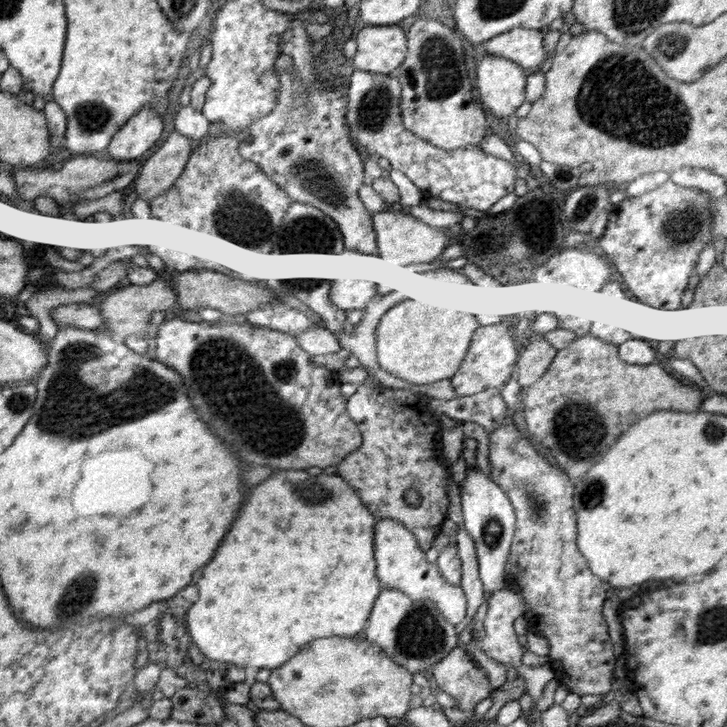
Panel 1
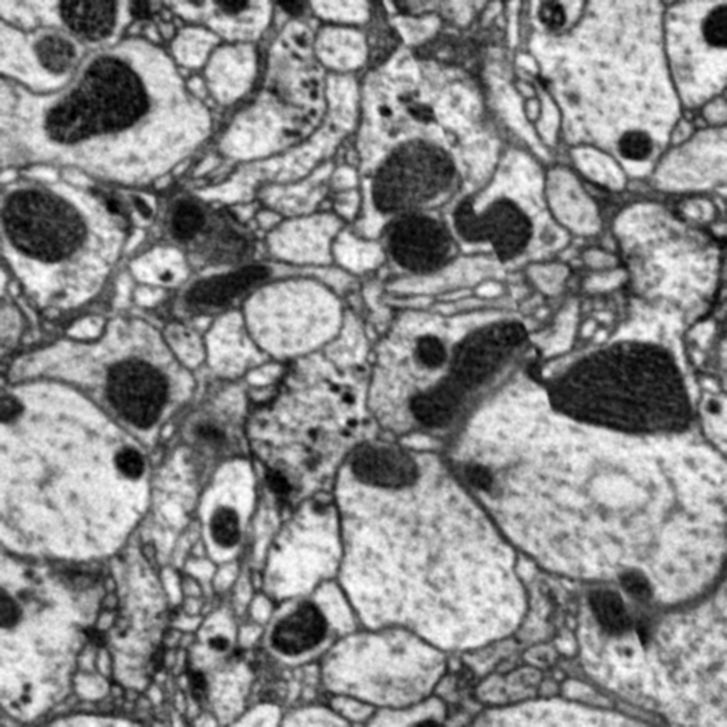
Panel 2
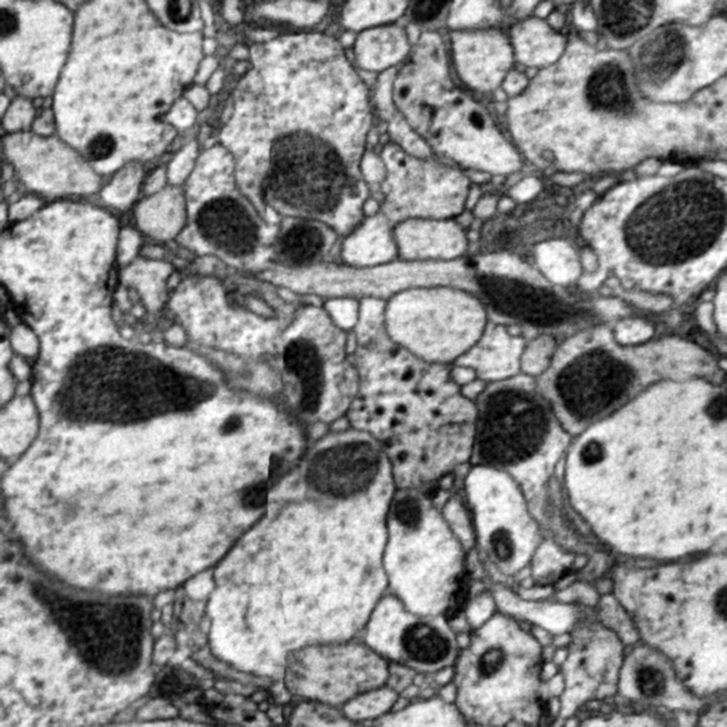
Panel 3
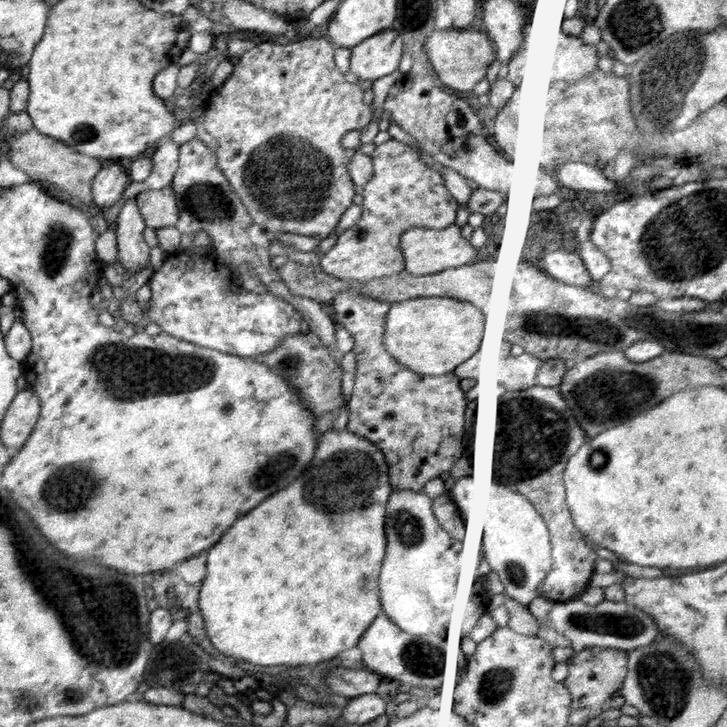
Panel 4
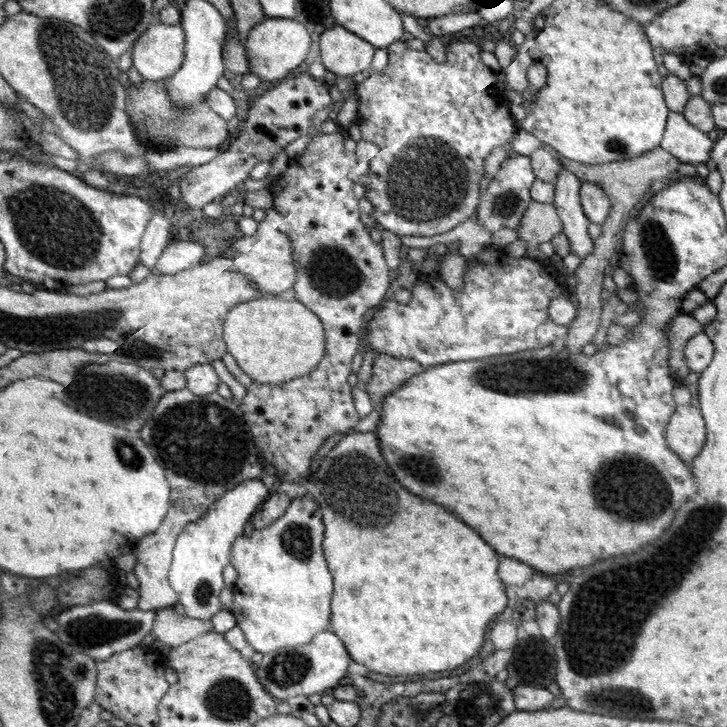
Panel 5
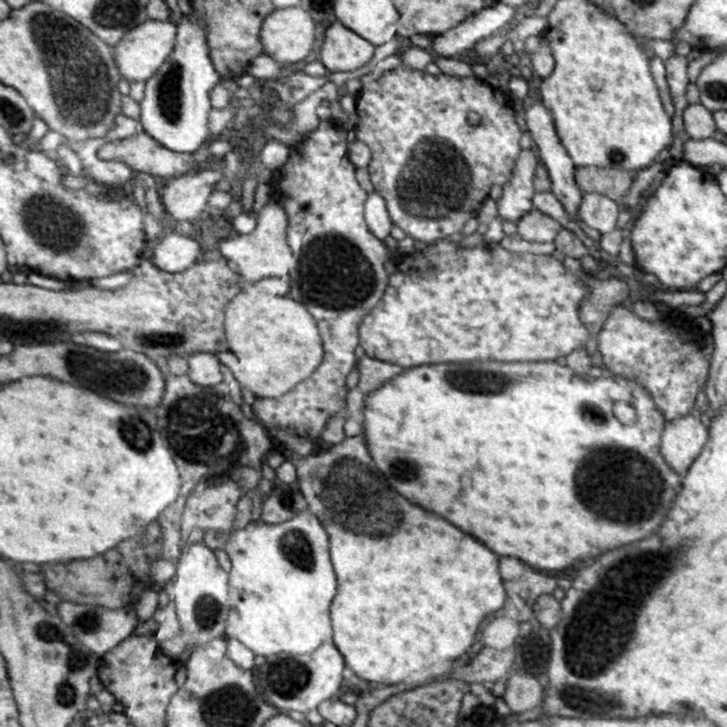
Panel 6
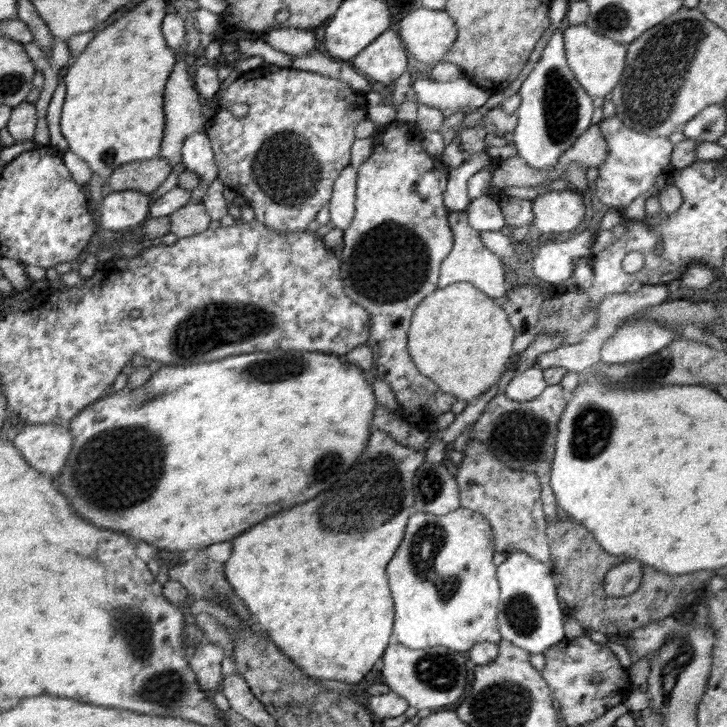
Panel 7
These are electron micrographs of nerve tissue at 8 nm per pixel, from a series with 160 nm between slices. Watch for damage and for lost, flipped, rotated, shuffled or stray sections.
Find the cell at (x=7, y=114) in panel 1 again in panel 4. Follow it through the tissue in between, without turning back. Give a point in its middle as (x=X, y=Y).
(x=43, y=159)

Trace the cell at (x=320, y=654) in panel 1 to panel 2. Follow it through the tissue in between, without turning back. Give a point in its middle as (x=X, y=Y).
(x=387, y=669)

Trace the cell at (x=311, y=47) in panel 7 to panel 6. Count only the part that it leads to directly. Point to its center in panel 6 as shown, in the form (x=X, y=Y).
(x=488, y=22)

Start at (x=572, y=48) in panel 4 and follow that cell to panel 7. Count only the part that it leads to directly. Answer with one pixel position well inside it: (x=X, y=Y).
(x=598, y=63)

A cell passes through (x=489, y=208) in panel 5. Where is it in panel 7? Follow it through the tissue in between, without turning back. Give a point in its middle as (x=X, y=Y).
(x=197, y=154)

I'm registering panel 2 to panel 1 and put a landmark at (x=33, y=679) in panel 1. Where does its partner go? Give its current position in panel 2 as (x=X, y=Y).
(x=696, y=680)

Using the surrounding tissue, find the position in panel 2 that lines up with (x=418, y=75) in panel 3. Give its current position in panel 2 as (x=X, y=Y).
(x=303, y=75)

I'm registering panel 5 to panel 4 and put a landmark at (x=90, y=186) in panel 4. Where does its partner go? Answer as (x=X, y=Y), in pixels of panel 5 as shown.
(x=613, y=194)

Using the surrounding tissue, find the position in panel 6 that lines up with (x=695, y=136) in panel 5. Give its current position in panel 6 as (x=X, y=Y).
(x=698, y=139)

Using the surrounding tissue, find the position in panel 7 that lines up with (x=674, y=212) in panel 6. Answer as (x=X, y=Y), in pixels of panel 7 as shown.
(x=49, y=204)

